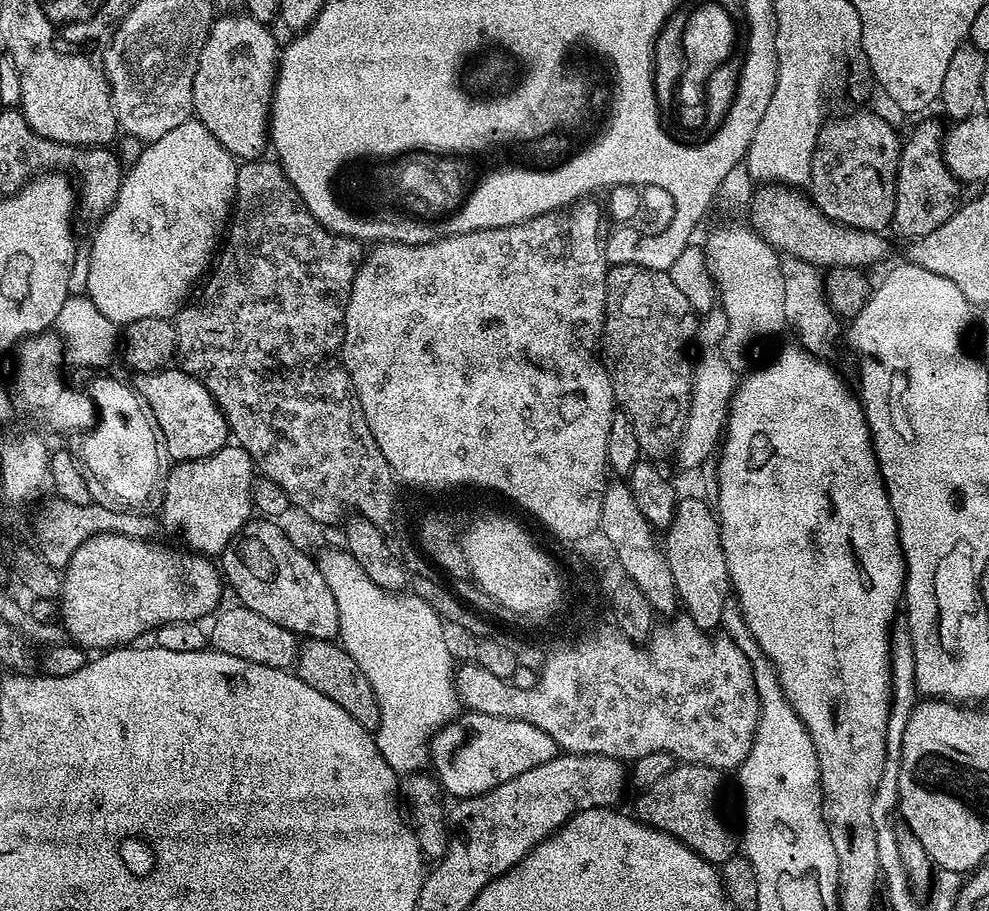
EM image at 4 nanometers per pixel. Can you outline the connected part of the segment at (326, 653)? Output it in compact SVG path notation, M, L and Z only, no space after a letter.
M305 639L299 645L299 656L294 665L294 671L306 686L314 686L318 694L326 694L330 702L342 706L354 722L358 722L362 727L375 730L380 726L380 707L378 698L374 698L374 690L370 682L366 682L366 674L358 670L358 662L350 658L350 654L339 643L332 640Z

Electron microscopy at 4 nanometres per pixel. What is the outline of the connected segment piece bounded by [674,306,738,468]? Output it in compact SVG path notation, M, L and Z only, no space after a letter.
M720 306L701 315L696 329L696 360L692 364L692 394L688 398L688 419L684 422L684 432L676 441L674 457L684 468L696 468L708 459L713 459L722 440L728 422L728 407L732 404L732 395L738 387L738 376L731 372L723 361L723 339L726 338L727 318Z

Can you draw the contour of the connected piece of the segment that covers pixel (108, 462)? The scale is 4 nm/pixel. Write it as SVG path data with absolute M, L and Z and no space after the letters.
M108 374L93 375L96 377L86 386L87 396L95 404L97 417L95 424L83 433L84 441L80 444L80 452L78 451L79 459L87 475L97 485L100 483L116 499L113 501L119 507L137 514L143 514L147 508L159 509L160 502L164 499L164 487L168 481L170 457L166 450L166 442L162 438L162 430L154 418L154 410L146 406L146 402L136 393L131 383L123 384L112 376L104 375Z

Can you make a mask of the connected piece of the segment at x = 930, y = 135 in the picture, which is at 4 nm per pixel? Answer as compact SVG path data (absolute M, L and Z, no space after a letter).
M924 120L909 134L908 140L906 136L900 149L900 163L896 165L896 209L891 227L896 228L898 235L905 236L905 241L938 230L958 207L958 182L944 161L944 134L945 129L940 128L938 121Z

